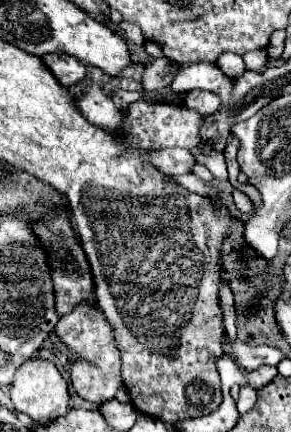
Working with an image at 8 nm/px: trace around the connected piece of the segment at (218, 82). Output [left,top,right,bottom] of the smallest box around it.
[171,64,233,102]

